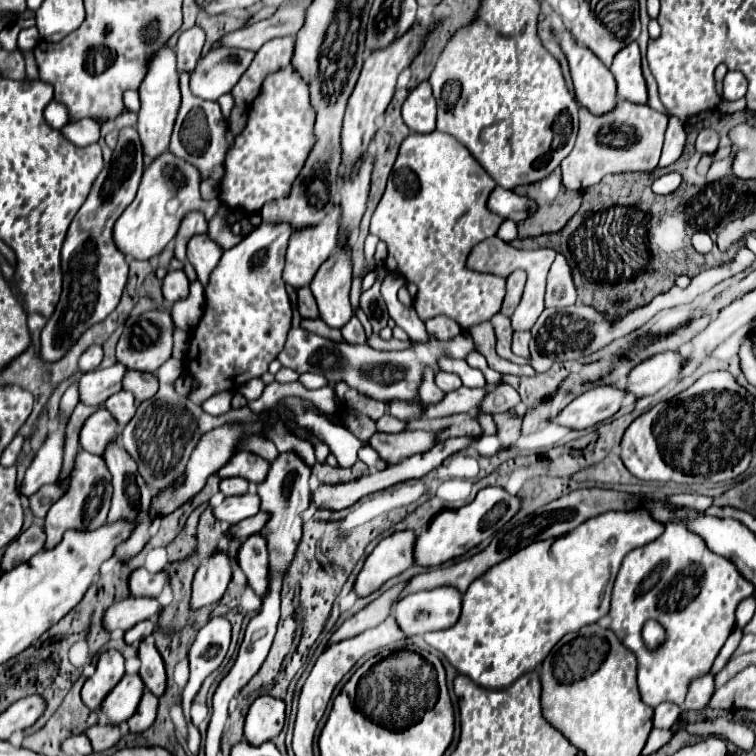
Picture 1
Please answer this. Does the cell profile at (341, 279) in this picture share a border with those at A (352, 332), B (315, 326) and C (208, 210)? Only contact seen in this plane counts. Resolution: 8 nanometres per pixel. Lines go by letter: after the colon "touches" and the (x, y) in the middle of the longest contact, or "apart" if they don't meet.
A: touches (346, 322)
B: touches (327, 323)
C: apart

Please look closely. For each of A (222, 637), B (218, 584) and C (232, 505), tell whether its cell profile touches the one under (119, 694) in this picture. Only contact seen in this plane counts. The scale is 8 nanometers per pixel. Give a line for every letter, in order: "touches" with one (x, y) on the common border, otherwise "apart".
A: apart
B: apart
C: apart

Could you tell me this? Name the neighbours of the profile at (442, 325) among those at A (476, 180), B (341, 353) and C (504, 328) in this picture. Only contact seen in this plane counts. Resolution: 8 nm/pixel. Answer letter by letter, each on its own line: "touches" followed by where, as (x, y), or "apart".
A: touches (447, 316)
B: touches (442, 338)
C: apart

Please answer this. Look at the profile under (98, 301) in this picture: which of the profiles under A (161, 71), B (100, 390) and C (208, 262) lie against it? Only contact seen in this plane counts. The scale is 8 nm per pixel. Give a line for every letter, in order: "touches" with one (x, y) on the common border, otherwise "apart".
A: touches (140, 143)
B: apart
C: apart

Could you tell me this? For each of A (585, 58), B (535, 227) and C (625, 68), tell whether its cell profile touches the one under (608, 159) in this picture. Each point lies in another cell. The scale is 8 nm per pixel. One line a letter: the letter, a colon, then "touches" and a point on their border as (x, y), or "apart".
A: touches (602, 114)
B: touches (564, 184)
C: touches (632, 102)

